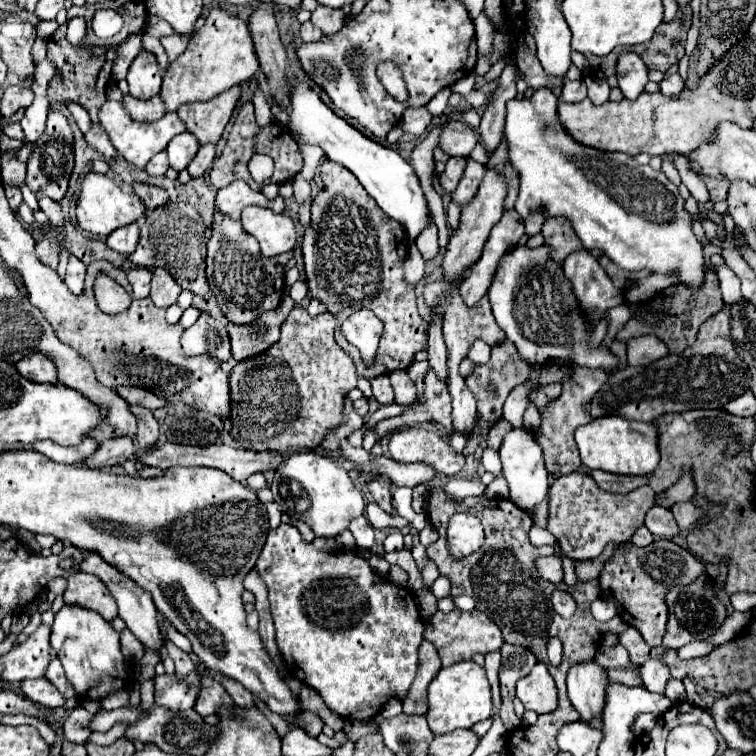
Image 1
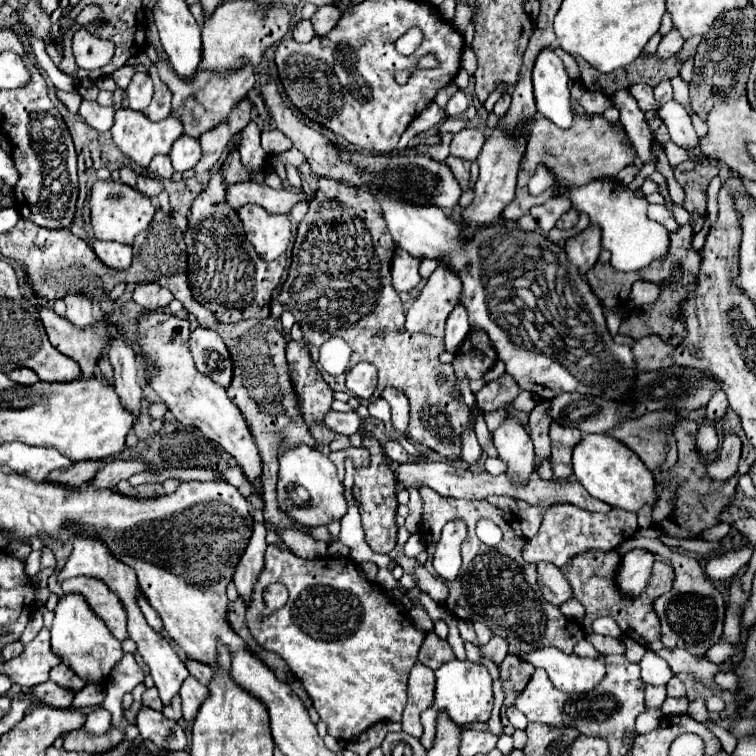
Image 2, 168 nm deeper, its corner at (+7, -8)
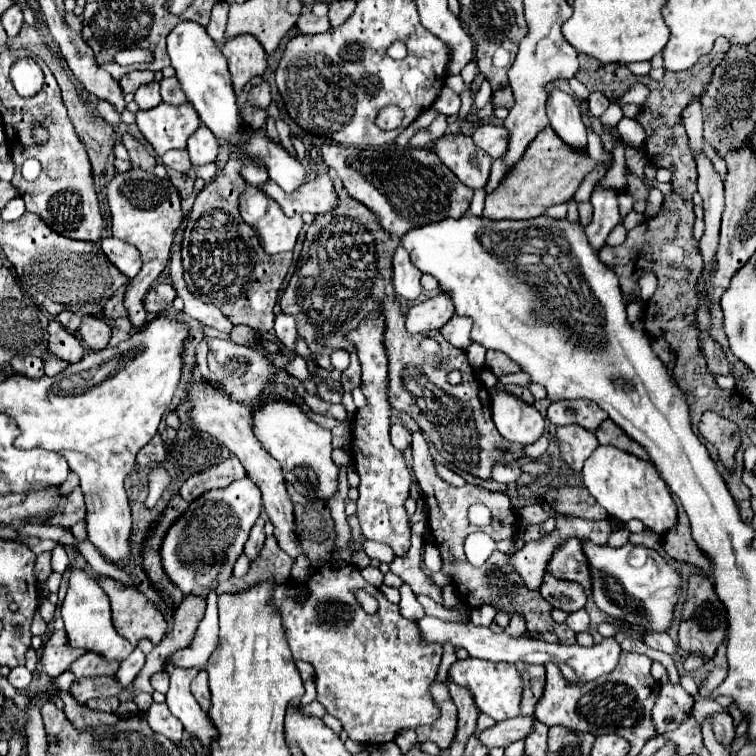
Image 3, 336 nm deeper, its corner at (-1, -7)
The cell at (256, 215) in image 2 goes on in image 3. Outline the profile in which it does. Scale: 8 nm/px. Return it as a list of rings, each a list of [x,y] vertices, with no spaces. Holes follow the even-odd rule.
[[[246,185],[240,195],[240,215],[256,231],[264,251],[272,255],[292,251],[304,225],[300,215],[286,217],[274,199],[264,195],[260,187],[252,185]]]

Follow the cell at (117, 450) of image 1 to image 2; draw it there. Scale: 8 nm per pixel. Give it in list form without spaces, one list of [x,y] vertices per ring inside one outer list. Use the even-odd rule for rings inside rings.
[[[86,460],[80,464],[70,464],[68,468],[60,468],[60,470],[52,472],[46,480],[68,484],[68,486],[80,486],[80,484],[92,480],[92,476],[98,472],[102,462],[104,460]]]

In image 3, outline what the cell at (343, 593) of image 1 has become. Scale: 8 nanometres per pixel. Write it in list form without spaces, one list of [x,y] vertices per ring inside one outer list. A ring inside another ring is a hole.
[[[330,563],[318,569],[310,581],[306,581],[308,599],[296,601],[288,597],[288,591],[294,585],[276,585],[274,603],[282,613],[282,621],[286,627],[286,639],[290,643],[294,659],[302,659],[314,665],[316,669],[316,687],[318,701],[324,705],[326,713],[336,717],[346,735],[358,743],[386,743],[394,741],[398,731],[416,729],[420,725],[432,725],[440,717],[440,707],[432,701],[430,683],[436,679],[438,665],[442,659],[442,647],[438,643],[424,645],[420,643],[418,625],[400,615],[398,605],[390,603],[380,589],[366,583],[360,571],[354,565],[346,565],[342,569],[334,569]],[[354,589],[364,589],[376,597],[380,609],[376,615],[364,613],[360,603],[354,597]]]

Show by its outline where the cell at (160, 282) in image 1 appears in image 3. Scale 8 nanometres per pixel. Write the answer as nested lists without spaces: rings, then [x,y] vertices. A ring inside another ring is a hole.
[[[158,283],[148,289],[144,297],[144,307],[148,313],[162,313],[168,305],[172,305],[176,297],[176,289],[170,283]]]

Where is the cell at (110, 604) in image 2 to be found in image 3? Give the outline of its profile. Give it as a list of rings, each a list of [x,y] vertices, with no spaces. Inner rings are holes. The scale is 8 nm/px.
[[[114,579],[98,581],[112,603],[112,619],[116,631],[134,647],[140,639],[150,639],[154,645],[166,635],[166,619],[158,607],[138,589]]]

